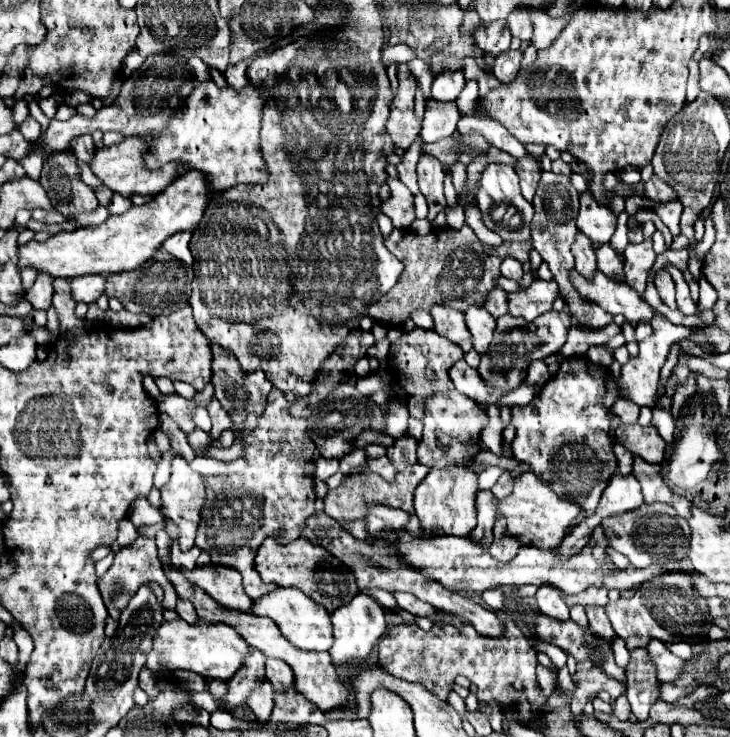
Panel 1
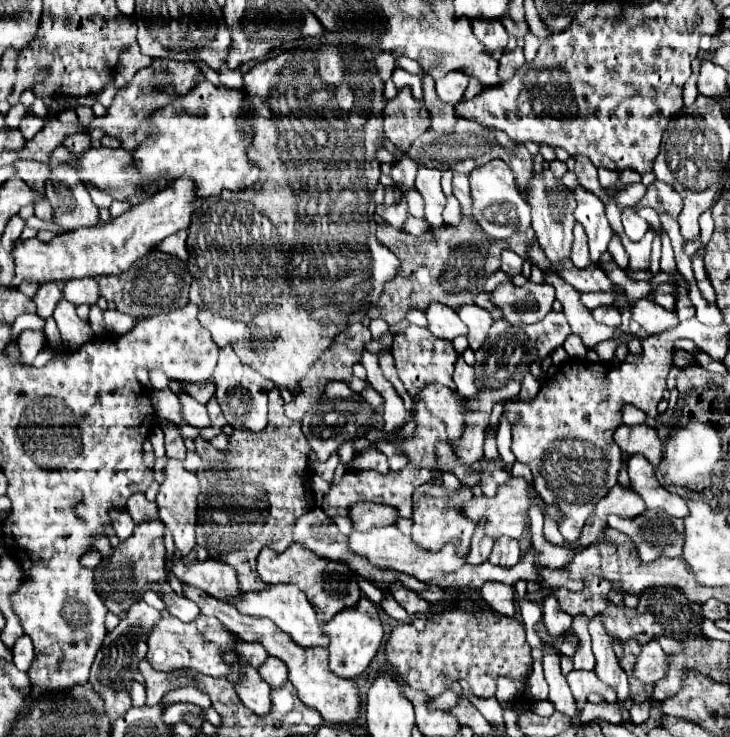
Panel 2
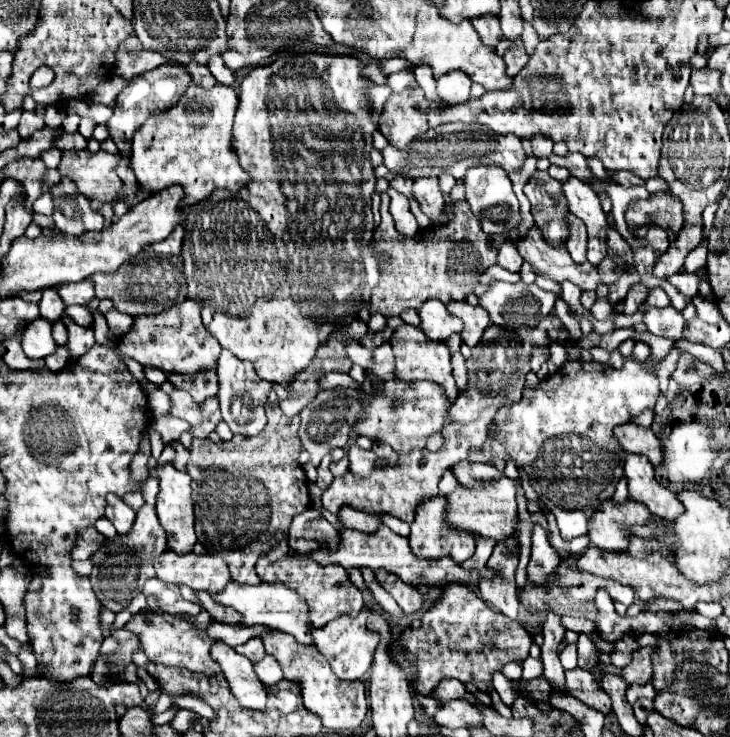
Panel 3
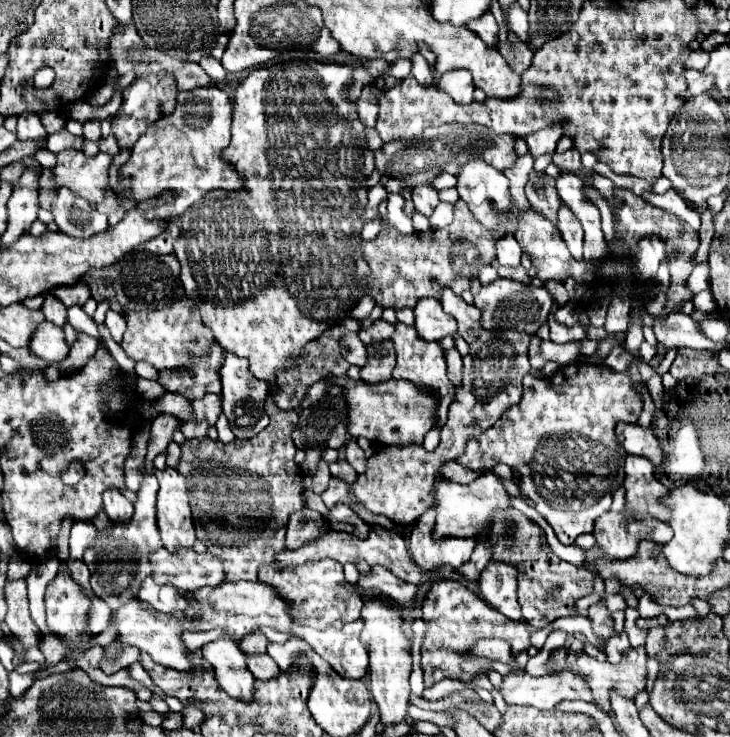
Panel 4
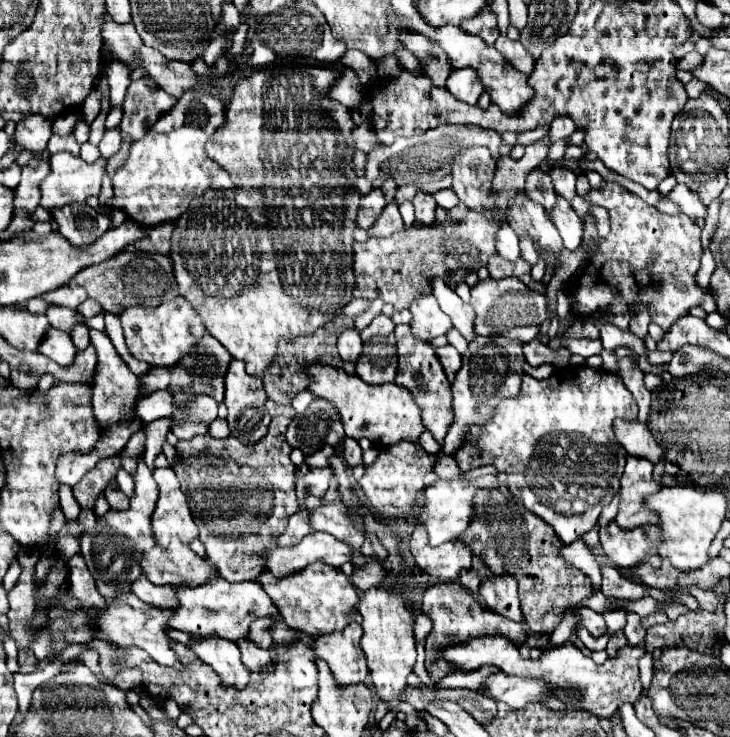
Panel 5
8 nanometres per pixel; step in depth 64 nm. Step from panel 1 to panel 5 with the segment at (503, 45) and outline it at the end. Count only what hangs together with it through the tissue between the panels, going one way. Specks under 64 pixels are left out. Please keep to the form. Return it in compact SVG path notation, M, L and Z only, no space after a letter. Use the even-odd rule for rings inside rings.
M484 8L484 12L480 12L478 16L464 20L464 24L460 24L460 26L464 26L464 30L470 32L470 34L480 36L488 46L494 46L494 42L498 38L496 16L490 8Z

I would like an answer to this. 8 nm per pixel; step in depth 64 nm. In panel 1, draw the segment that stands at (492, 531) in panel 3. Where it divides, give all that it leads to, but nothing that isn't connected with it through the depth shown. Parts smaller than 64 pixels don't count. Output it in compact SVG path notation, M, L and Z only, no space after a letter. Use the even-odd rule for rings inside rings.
M534 472L522 474L520 480L514 480L514 492L498 502L498 514L504 514L508 520L508 532L520 538L524 544L536 544L540 550L556 550L566 538L568 528L576 522L576 518L584 510L570 502L568 498L560 498L548 482L542 482Z

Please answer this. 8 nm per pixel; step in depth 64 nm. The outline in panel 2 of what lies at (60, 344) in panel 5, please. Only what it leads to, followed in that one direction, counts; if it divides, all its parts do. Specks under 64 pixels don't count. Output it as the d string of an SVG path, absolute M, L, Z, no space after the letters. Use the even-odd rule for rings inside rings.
M26 330L26 332L22 332L18 336L18 340L16 340L16 346L20 350L18 366L30 366L44 344L46 344L46 334L42 330Z

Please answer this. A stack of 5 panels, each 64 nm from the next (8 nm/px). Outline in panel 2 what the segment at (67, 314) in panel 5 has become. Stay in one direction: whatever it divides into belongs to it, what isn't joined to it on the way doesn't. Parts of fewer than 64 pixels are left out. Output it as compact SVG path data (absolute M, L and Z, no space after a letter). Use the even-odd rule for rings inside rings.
M44 282L40 284L39 290L32 300L36 304L36 312L42 318L50 318L52 312L54 312L56 300L60 300L60 286L52 284L52 282Z

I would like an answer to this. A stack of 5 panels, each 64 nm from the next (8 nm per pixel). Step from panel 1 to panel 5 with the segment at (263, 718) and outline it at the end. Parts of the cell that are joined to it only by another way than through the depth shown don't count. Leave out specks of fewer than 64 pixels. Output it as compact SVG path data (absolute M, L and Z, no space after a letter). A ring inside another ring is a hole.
M220 636L196 638L192 642L192 650L202 662L210 664L216 670L222 686L230 686L234 690L244 690L248 686L250 672L240 660L240 648L236 642Z

